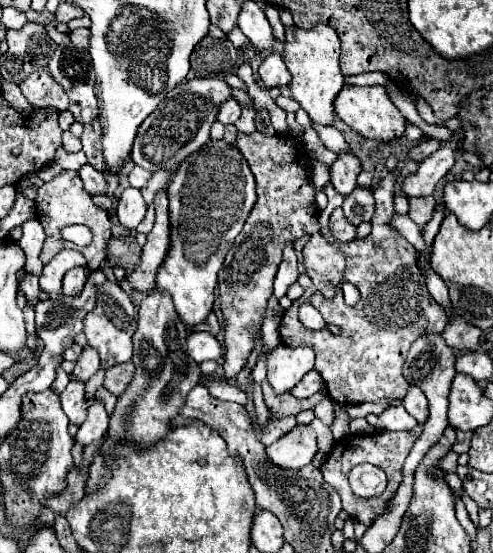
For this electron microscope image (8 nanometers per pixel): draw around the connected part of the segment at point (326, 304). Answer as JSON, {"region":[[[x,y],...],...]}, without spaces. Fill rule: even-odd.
{"region":[[[389,171],[375,189],[375,215],[373,215],[373,231],[365,239],[355,239],[351,243],[341,243],[341,251],[347,257],[347,269],[341,283],[353,283],[361,299],[349,307],[343,301],[343,291],[337,291],[335,299],[325,299],[311,283],[311,279],[305,273],[303,267],[302,249],[309,241],[307,235],[295,241],[295,253],[297,253],[299,285],[305,289],[303,297],[293,301],[291,309],[285,311],[281,319],[281,341],[289,347],[307,345],[317,353],[317,369],[325,383],[339,387],[327,387],[331,389],[329,397],[339,405],[357,405],[365,401],[381,401],[381,399],[403,399],[407,393],[409,383],[405,381],[401,369],[405,363],[405,355],[415,339],[427,333],[443,333],[447,325],[447,317],[443,309],[431,299],[425,279],[417,269],[417,251],[415,247],[401,237],[391,225],[389,225],[389,209],[393,209],[395,199],[395,179],[397,171]],[[301,303],[311,303],[319,309],[319,313],[325,317],[325,321],[339,323],[341,333],[333,335],[327,329],[321,331],[309,331],[301,325],[297,319],[297,309]]]}

